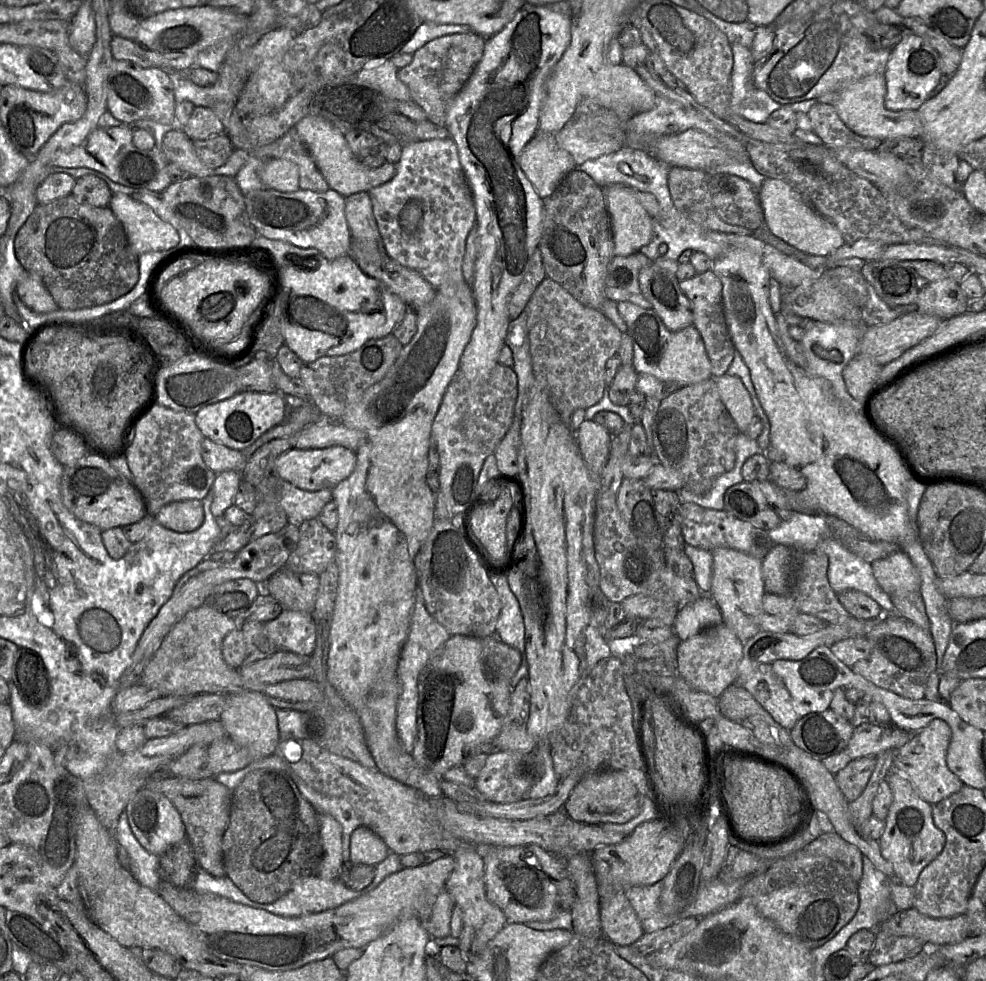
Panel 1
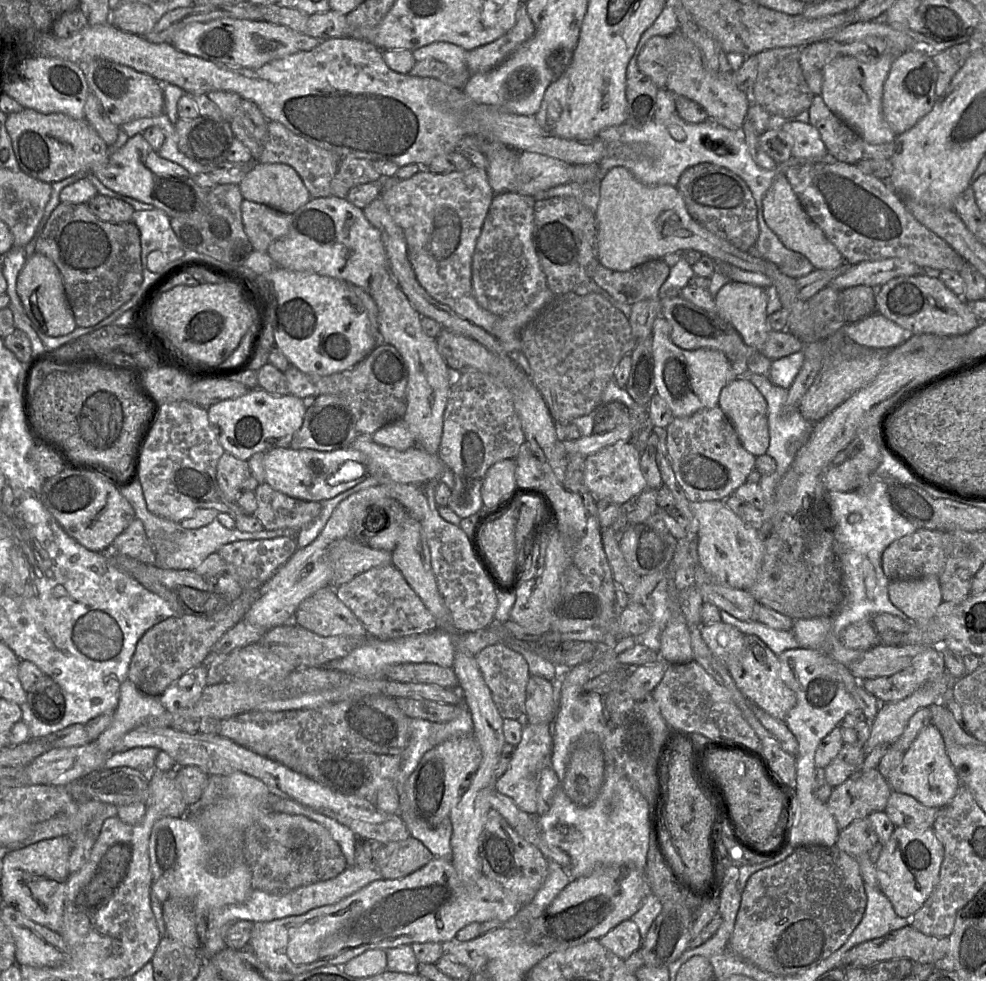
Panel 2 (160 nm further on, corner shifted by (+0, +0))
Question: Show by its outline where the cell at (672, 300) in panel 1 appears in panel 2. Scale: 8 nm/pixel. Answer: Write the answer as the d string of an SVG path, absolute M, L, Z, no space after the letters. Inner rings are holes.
M678 294L660 297L660 305L660 315L668 321L670 326L671 340L683 349L715 349L722 352L729 360L744 359L747 362L754 356L762 354L760 350L747 345L738 331L717 313L698 307Z

